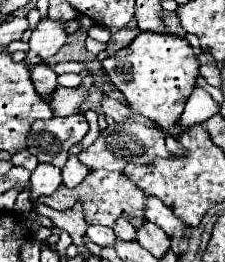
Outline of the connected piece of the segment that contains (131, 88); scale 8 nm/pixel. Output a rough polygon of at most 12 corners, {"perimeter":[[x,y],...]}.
{"perimeter":[[140,32],[104,58],[138,114],[166,134],[198,78],[184,38]]}

